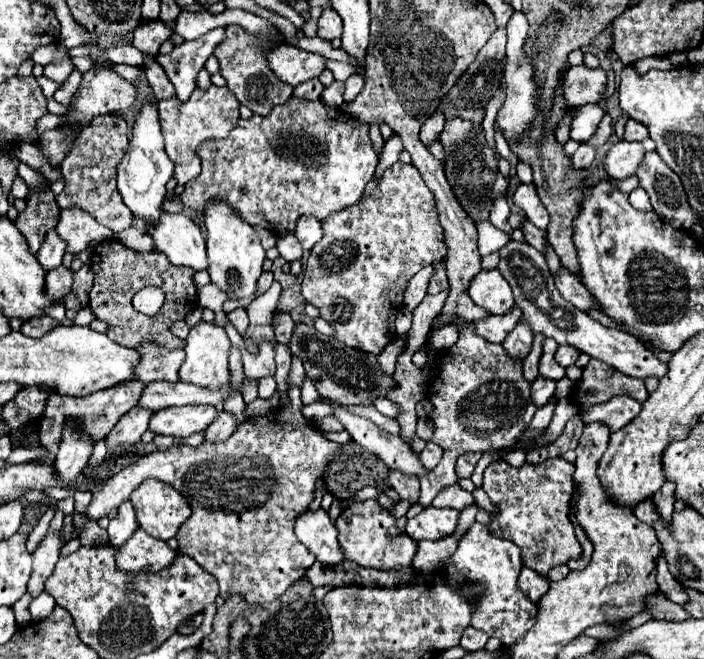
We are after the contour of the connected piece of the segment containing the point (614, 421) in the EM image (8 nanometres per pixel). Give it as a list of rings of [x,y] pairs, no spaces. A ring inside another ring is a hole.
[[[615,396],[605,404],[597,404],[597,406],[589,406],[585,412],[581,412],[583,422],[595,422],[601,420],[605,424],[611,426],[611,430],[619,430],[623,426],[627,426],[637,412],[641,412],[641,404],[629,396]]]

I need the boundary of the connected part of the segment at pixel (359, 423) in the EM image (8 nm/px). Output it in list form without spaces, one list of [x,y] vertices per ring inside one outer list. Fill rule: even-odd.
[[[327,402],[327,404],[333,406],[331,416],[343,424],[343,428],[351,434],[351,438],[363,448],[367,448],[369,452],[373,452],[389,468],[401,470],[403,474],[409,474],[409,476],[421,476],[427,472],[421,460],[417,458],[417,454],[399,436],[391,436],[383,432],[369,418],[357,416],[339,404],[333,404],[333,402]]]

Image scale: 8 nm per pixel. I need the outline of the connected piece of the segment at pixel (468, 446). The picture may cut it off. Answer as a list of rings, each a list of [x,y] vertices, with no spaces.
[[[455,318],[451,324],[459,326],[459,340],[437,356],[437,372],[433,372],[427,392],[433,404],[429,420],[435,426],[431,442],[443,448],[443,458],[429,474],[419,478],[421,506],[431,506],[441,488],[457,484],[455,462],[461,454],[513,446],[537,412],[531,400],[531,382],[523,378],[523,362],[505,356],[503,344],[487,342],[469,322]]]

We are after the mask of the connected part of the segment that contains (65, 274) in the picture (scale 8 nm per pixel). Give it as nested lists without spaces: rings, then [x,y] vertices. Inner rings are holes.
[[[65,266],[53,268],[53,272],[47,272],[45,292],[51,300],[61,300],[65,294],[71,292],[71,284],[73,284],[73,274],[69,268]]]

